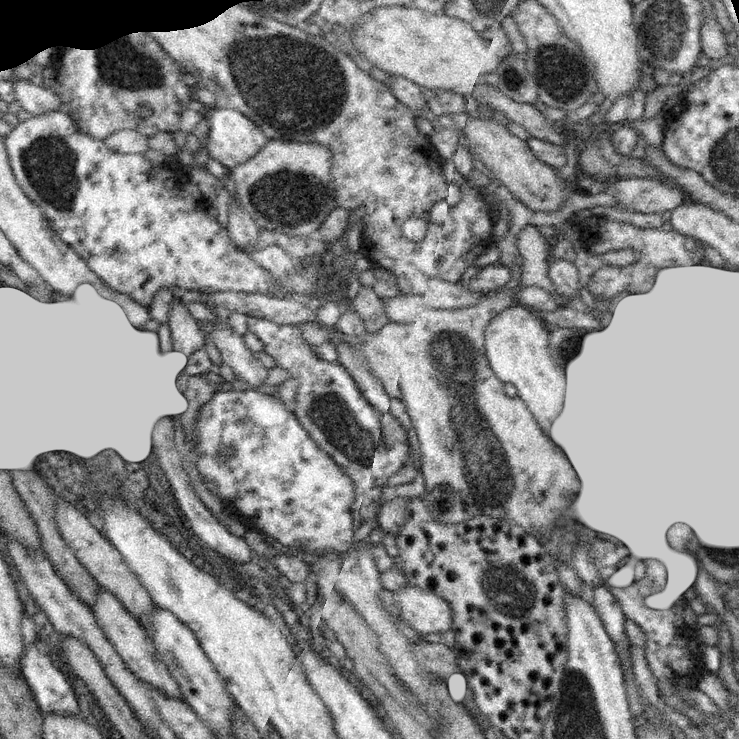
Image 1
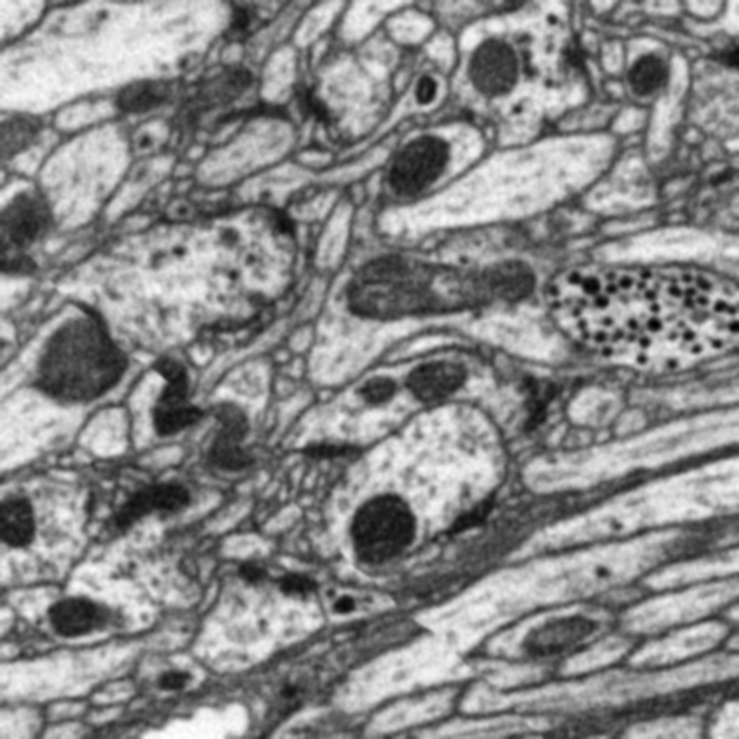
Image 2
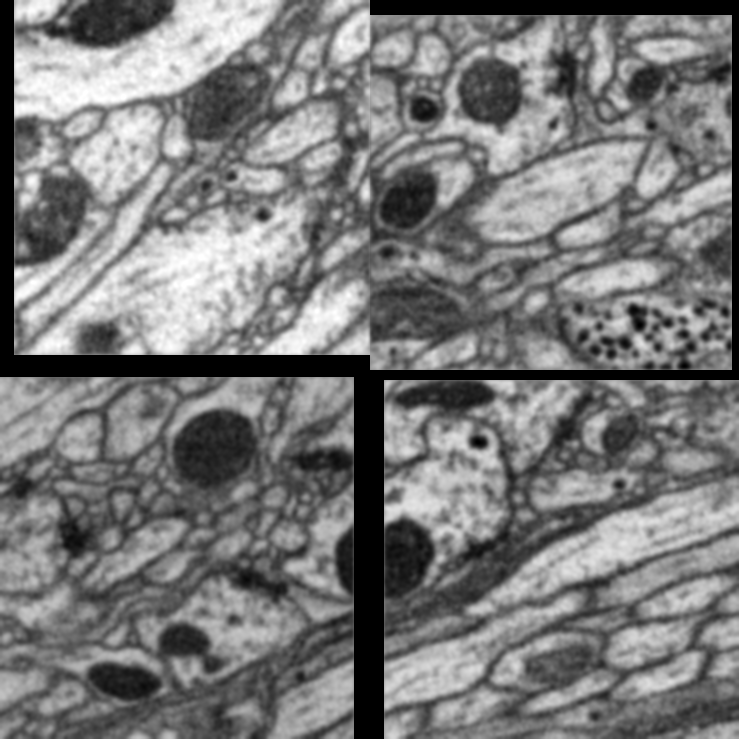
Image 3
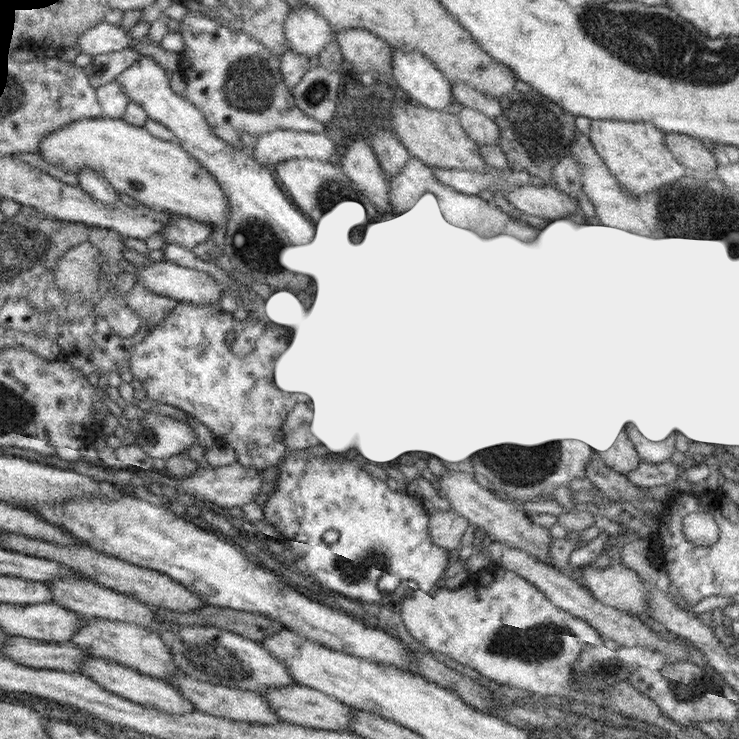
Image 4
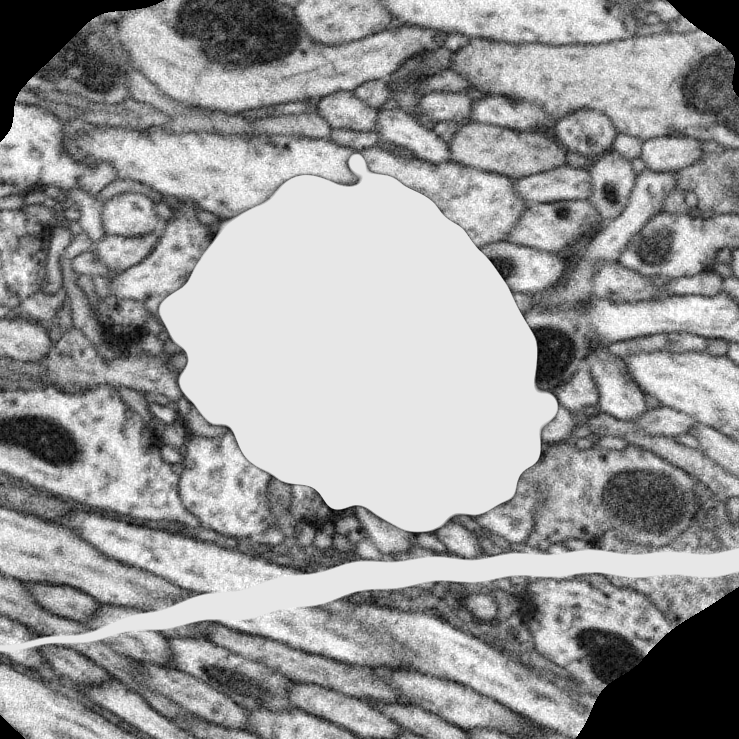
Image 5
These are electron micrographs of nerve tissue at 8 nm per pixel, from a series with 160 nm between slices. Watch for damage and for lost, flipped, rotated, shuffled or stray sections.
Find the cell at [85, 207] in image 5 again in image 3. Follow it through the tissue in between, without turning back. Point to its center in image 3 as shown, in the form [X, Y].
[99, 473]

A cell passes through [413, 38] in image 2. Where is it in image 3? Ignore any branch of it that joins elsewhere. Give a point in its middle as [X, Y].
[391, 51]

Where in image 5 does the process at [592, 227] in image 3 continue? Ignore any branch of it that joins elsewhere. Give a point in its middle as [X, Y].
[579, 391]

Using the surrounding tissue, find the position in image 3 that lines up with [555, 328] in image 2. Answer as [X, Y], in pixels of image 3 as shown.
[556, 349]

